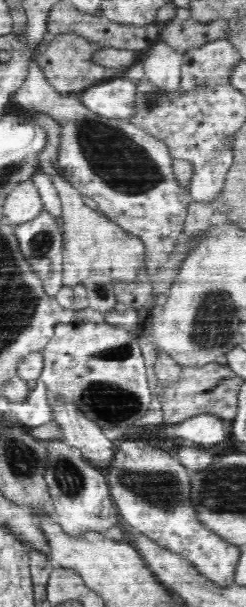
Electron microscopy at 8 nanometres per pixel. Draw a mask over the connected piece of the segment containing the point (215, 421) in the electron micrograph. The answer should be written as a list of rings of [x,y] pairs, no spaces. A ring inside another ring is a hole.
[[[203,413],[187,420],[181,424],[174,425],[175,434],[183,438],[185,442],[195,442],[195,444],[217,444],[225,438],[229,424],[224,419],[211,413]]]

